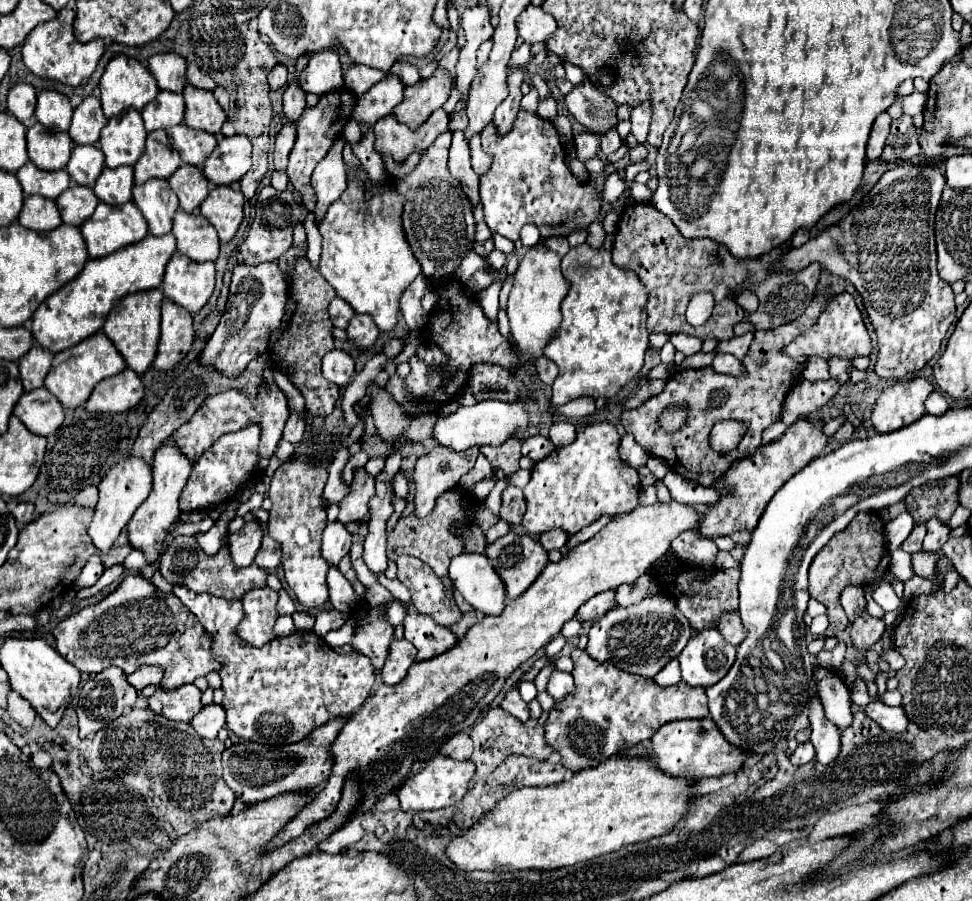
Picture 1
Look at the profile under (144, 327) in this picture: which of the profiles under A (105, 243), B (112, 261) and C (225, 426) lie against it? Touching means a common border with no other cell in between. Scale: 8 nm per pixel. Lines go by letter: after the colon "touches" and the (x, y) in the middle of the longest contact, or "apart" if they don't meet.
A: apart
B: touches (123, 297)
C: apart

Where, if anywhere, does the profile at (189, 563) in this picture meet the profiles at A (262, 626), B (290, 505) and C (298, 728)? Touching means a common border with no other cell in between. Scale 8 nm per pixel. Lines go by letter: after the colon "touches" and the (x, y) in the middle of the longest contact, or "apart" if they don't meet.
A: touches (252, 589)
B: apart
C: touches (205, 593)

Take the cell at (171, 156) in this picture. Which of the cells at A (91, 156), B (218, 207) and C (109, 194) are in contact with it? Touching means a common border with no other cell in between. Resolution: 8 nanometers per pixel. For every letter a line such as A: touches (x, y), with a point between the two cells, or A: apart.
A: apart
B: apart
C: touches (133, 175)

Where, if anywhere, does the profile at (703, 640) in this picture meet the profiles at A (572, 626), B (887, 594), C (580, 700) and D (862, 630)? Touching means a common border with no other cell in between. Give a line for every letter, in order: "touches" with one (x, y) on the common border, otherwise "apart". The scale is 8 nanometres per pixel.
A: apart
B: apart
C: touches (692, 685)
D: apart

